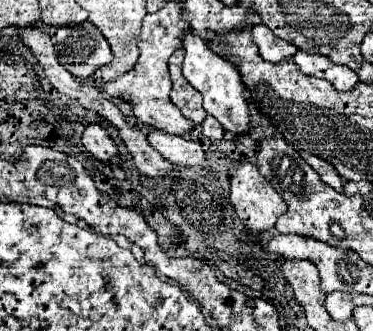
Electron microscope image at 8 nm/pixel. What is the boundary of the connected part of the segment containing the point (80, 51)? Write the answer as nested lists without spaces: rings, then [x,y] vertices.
[[[89,21],[75,27],[59,27],[53,35],[53,43],[59,63],[79,79],[93,75],[113,59],[109,43],[105,43],[105,37]]]

